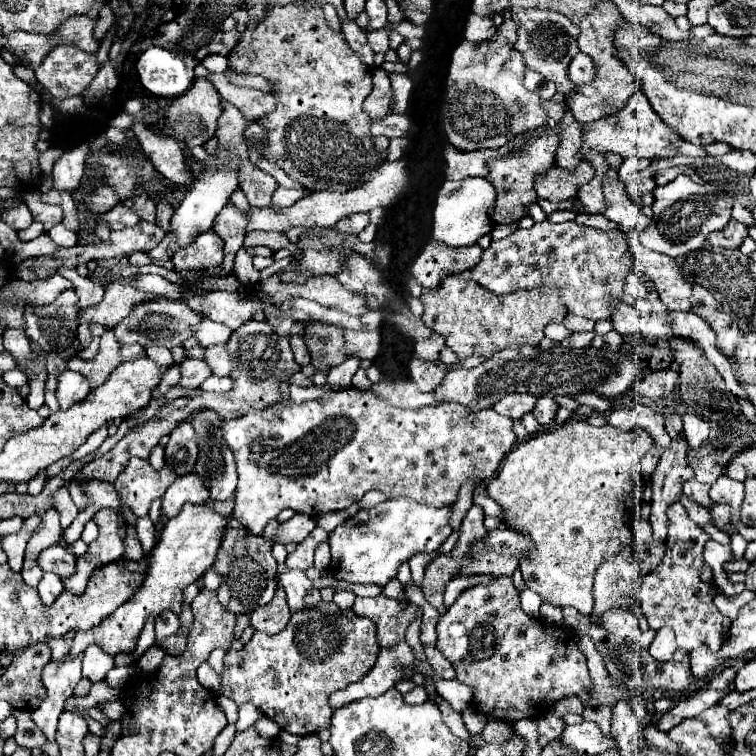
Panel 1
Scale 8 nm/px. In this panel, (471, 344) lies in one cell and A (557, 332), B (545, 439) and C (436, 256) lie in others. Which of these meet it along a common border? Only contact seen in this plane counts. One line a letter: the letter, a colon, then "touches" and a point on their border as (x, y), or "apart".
A: touches (550, 322)
B: apart
C: touches (441, 283)

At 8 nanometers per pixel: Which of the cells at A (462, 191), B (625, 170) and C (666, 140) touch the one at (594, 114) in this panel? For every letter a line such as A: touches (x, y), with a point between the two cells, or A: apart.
A: apart
B: apart
C: touches (615, 111)

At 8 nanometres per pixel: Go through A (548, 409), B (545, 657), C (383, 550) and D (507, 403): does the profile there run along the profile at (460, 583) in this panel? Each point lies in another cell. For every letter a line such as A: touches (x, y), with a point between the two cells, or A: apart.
A: apart
B: touches (468, 588)
C: apart
D: apart

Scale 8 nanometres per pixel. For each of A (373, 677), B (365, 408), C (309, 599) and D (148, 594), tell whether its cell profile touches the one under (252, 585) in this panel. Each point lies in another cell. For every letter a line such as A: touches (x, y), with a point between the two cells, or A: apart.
A: apart
B: touches (251, 531)
C: touches (276, 575)
D: touches (218, 547)

